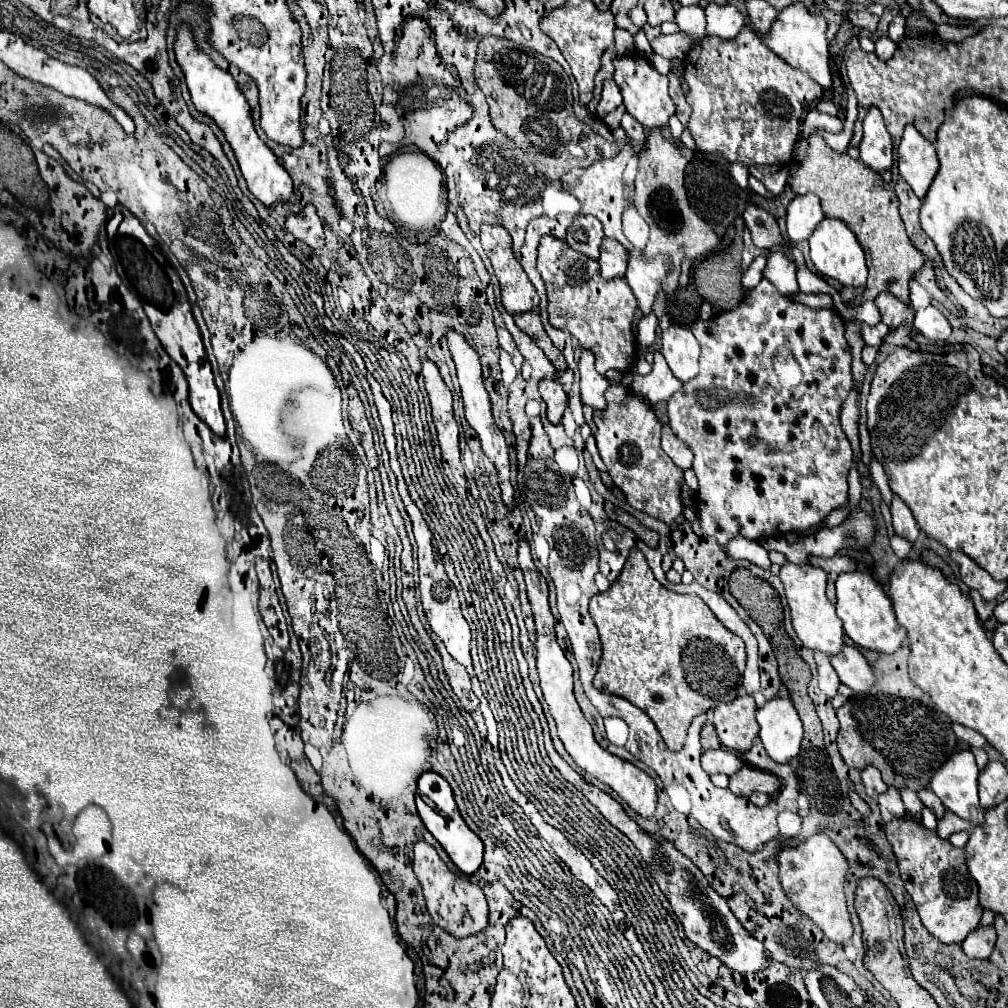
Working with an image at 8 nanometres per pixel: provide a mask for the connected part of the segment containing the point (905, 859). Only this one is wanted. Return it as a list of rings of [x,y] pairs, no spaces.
[[[906,816],[888,822],[886,836],[898,860],[906,890],[912,896],[926,930],[944,944],[962,944],[982,918],[978,884],[966,868],[964,848],[952,846],[950,840],[940,838],[936,830],[928,830],[922,822]]]

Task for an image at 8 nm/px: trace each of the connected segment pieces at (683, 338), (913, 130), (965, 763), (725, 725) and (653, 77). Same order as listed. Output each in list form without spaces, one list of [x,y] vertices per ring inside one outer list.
[[[671,323],[662,332],[662,356],[666,358],[670,370],[682,382],[692,380],[698,376],[698,358],[700,358],[700,344],[690,332],[690,328]]]
[[[908,124],[898,146],[898,170],[900,176],[912,186],[918,198],[922,198],[940,168],[936,146],[926,140],[914,124]]]
[[[962,750],[950,756],[950,760],[946,760],[946,764],[942,764],[942,768],[938,768],[938,772],[932,776],[930,780],[930,788],[936,792],[936,796],[942,800],[942,804],[952,810],[954,814],[958,814],[960,818],[972,820],[978,818],[978,822],[982,822],[982,808],[978,802],[978,766],[974,760],[974,754],[970,750]]]
[[[750,694],[714,706],[714,726],[720,742],[738,752],[750,750],[758,736],[758,722],[754,712],[756,704]]]
[[[626,54],[624,58],[616,58],[614,68],[616,68],[614,80],[620,86],[628,114],[632,114],[648,130],[666,126],[668,120],[676,114],[676,104],[672,102],[672,98],[668,94],[668,78],[658,74],[652,68],[652,64],[646,58],[642,58],[640,54]]]

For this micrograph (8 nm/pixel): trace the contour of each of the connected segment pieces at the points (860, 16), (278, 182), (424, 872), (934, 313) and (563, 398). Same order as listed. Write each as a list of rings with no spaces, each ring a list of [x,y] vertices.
[[[862,10],[862,12],[848,12],[848,18],[850,18],[852,24],[856,24],[860,28],[866,28],[868,32],[876,32],[876,28],[878,28],[878,18],[874,14],[866,12],[866,10]]]
[[[186,26],[178,28],[174,48],[176,48],[178,64],[184,70],[186,84],[188,84],[194,106],[198,108],[198,112],[210,116],[220,126],[220,130],[226,134],[226,138],[228,138],[228,142],[230,142],[230,146],[234,150],[236,158],[238,158],[240,170],[246,178],[248,190],[266,206],[288,200],[292,196],[292,178],[284,170],[284,166],[278,162],[274,152],[258,138],[254,124],[252,124],[252,118],[250,118],[250,106],[248,106],[246,98],[242,96],[242,92],[238,90],[230,72],[218,68],[204,52],[200,52],[196,48],[192,34]]]
[[[426,842],[414,844],[414,874],[418,876],[418,880],[422,884],[426,908],[428,908],[432,920],[440,928],[444,928],[454,938],[466,938],[466,936],[480,934],[482,930],[486,930],[490,912],[488,912],[488,902],[486,902],[480,886],[468,882],[466,878],[458,878],[454,872],[450,872],[448,866],[440,860],[438,852]]]
[[[934,306],[918,308],[912,326],[920,334],[924,334],[926,338],[930,338],[934,342],[944,342],[950,336],[950,332],[952,332],[946,316],[938,308],[934,308]]]
[[[542,380],[540,382],[540,396],[546,402],[546,418],[552,424],[558,424],[562,420],[562,414],[568,406],[568,394],[564,392],[562,384],[556,380]]]

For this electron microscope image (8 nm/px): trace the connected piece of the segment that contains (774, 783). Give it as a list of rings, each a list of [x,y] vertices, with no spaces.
[[[744,766],[736,774],[730,776],[730,792],[742,798],[748,798],[752,792],[774,794],[780,788],[780,780],[774,774],[762,772],[758,768]]]

